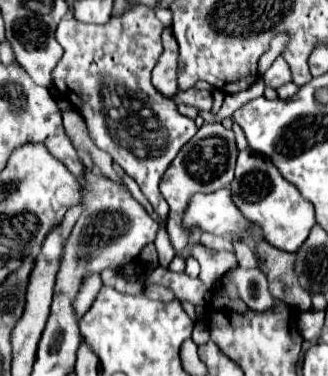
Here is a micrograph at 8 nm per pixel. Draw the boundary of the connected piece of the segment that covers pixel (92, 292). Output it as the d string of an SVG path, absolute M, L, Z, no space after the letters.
M90 273L88 277L84 277L84 281L82 281L80 289L78 289L78 295L72 301L72 309L74 309L74 315L78 319L82 319L82 315L90 309L90 305L94 303L94 297L98 295L100 287L102 287L102 281L100 281L98 273Z

